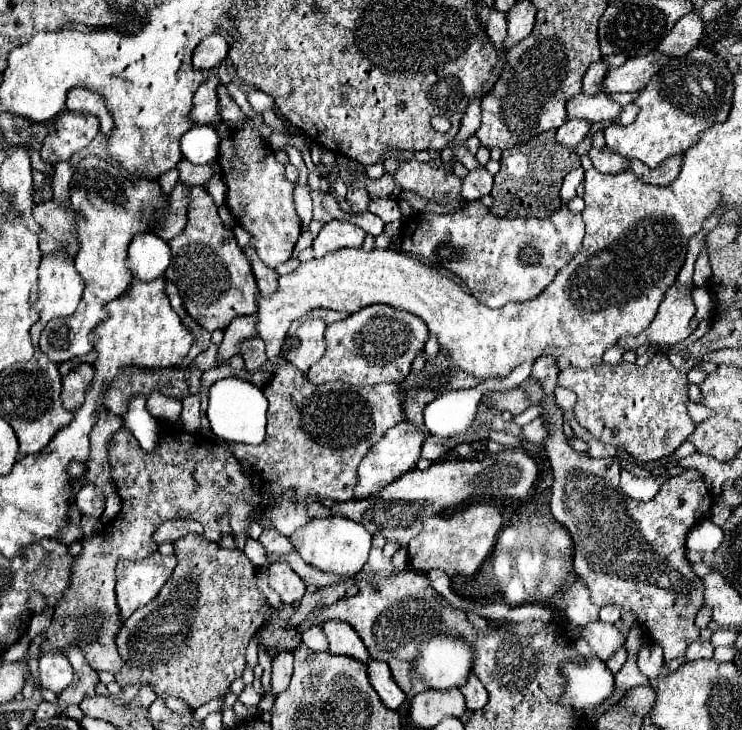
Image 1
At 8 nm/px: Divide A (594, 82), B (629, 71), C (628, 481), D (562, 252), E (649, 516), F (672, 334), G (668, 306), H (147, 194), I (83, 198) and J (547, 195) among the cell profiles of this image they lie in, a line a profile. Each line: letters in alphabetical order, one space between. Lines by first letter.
A
B
C
D
E
F G
H I
J

